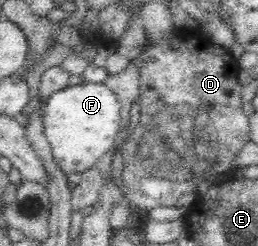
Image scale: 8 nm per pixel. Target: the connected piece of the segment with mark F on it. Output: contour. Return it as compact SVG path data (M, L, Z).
M83 81L61 88L46 99L43 107L43 131L51 144L53 160L65 173L81 173L95 167L99 157L115 145L121 124L117 95L104 83Z

